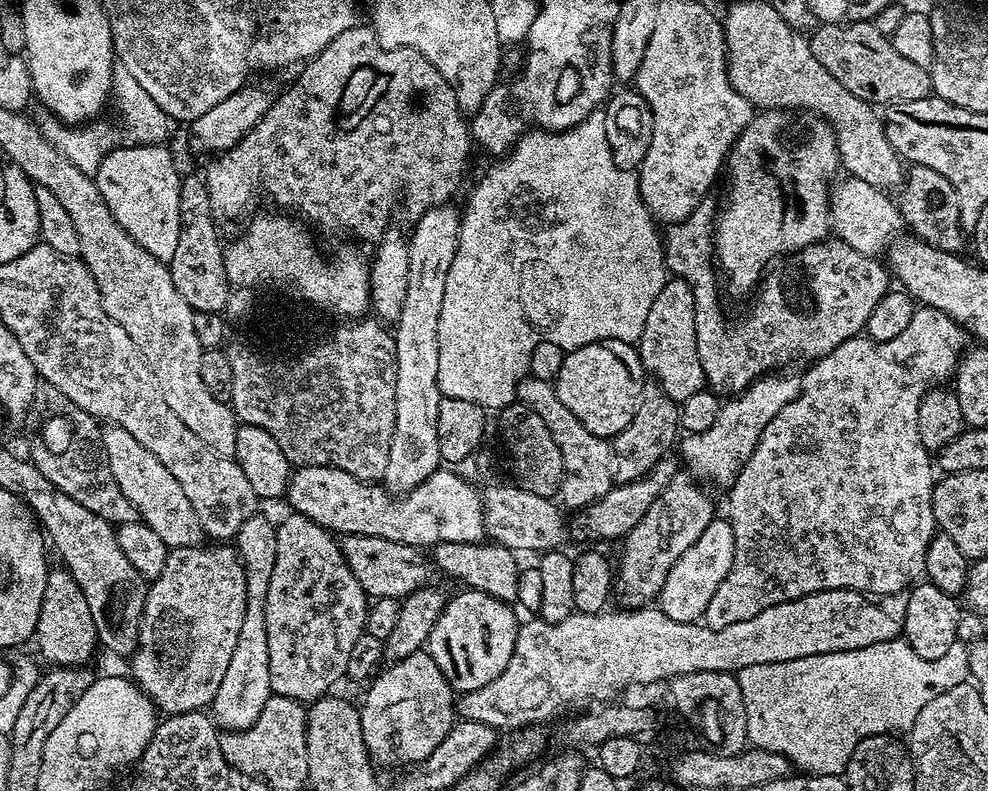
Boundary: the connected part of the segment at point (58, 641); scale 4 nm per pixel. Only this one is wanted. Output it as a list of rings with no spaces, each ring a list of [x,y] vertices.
[[[53,567],[46,578],[46,594],[42,594],[34,644],[40,647],[41,658],[57,668],[87,665],[98,649],[96,627],[94,618],[90,618],[90,606],[86,606],[86,594],[82,594],[78,582],[63,567]]]

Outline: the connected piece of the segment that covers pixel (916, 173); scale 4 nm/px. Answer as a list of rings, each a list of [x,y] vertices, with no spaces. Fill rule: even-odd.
[[[921,164],[909,167],[900,194],[901,196],[898,196],[900,217],[904,219],[911,235],[918,240],[925,240],[938,250],[957,254],[965,251],[963,248],[966,232],[960,223],[962,206],[958,190],[954,190],[954,186],[945,176],[938,174],[938,170],[930,170]]]

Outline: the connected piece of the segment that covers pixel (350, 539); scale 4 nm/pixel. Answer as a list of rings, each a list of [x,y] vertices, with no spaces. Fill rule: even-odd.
[[[348,535],[341,537],[339,545],[347,565],[370,598],[394,597],[401,600],[429,583],[423,555],[408,544],[374,538],[373,535]]]

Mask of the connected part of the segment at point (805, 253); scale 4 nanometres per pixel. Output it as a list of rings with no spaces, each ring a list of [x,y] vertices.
[[[708,198],[701,200],[686,219],[671,225],[663,233],[662,243],[665,269],[675,279],[686,281],[694,294],[694,330],[698,342],[698,358],[702,362],[704,379],[711,391],[721,397],[731,398],[745,392],[760,377],[787,369],[784,367],[795,360],[819,360],[821,356],[842,346],[842,342],[861,335],[867,329],[874,306],[878,306],[878,302],[890,290],[889,269],[875,256],[858,254],[858,250],[847,246],[824,248],[828,246],[820,242],[799,249],[787,261],[789,264],[785,268],[773,267],[761,279],[755,293],[756,301],[749,306],[748,313],[727,320],[720,309],[720,300],[716,297],[718,268],[714,263],[714,211],[712,212],[710,201]]]

